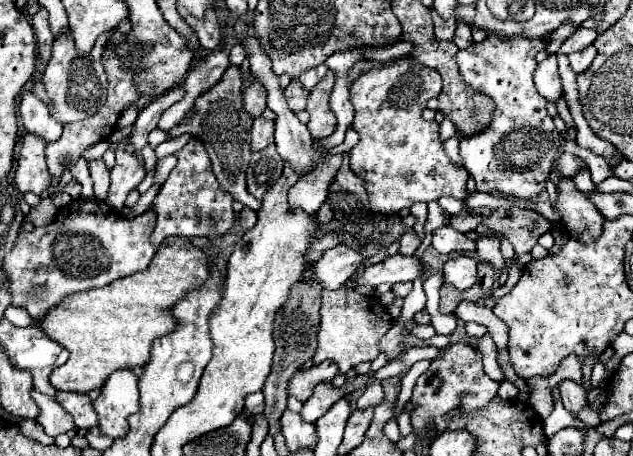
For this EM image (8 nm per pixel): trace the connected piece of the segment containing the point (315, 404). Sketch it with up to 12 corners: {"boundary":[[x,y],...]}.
{"boundary":[[331,382],[319,384],[303,404],[301,418],[315,424],[337,400],[345,388]]}

